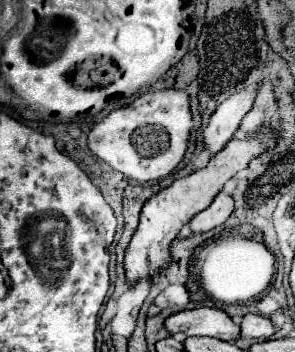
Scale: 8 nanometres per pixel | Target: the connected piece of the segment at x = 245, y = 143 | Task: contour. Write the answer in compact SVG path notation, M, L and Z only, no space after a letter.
M275 126L269 128L259 128L257 132L249 134L245 140L231 140L221 152L217 152L211 162L185 176L175 180L169 188L163 188L159 194L155 194L141 212L141 222L139 228L125 252L125 272L127 272L127 280L129 284L135 284L137 280L157 274L159 270L163 270L169 264L169 246L171 242L177 238L181 226L185 222L189 222L197 212L201 212L203 208L207 208L211 204L211 200L219 194L219 190L225 186L225 182L229 182L237 172L245 170L249 166L249 162L257 156L261 156L267 150L273 150L279 138L279 130Z

